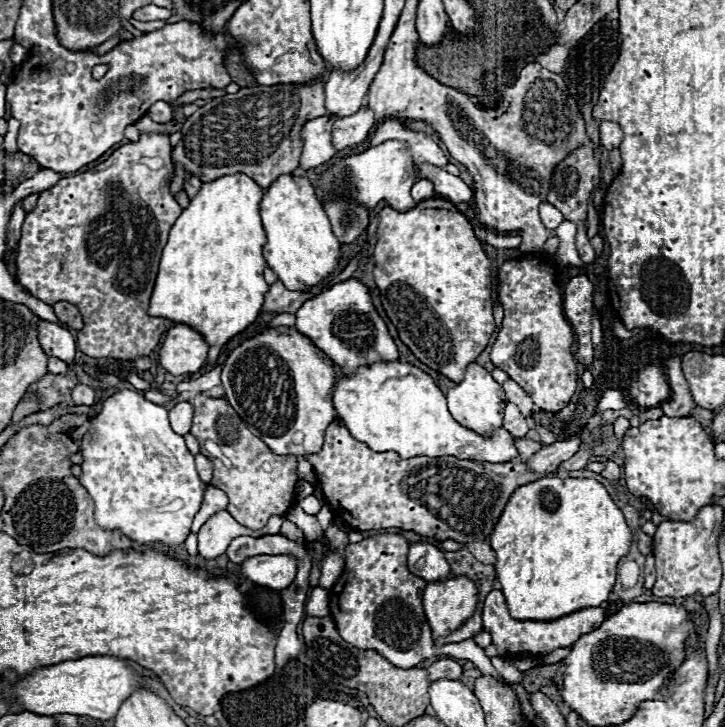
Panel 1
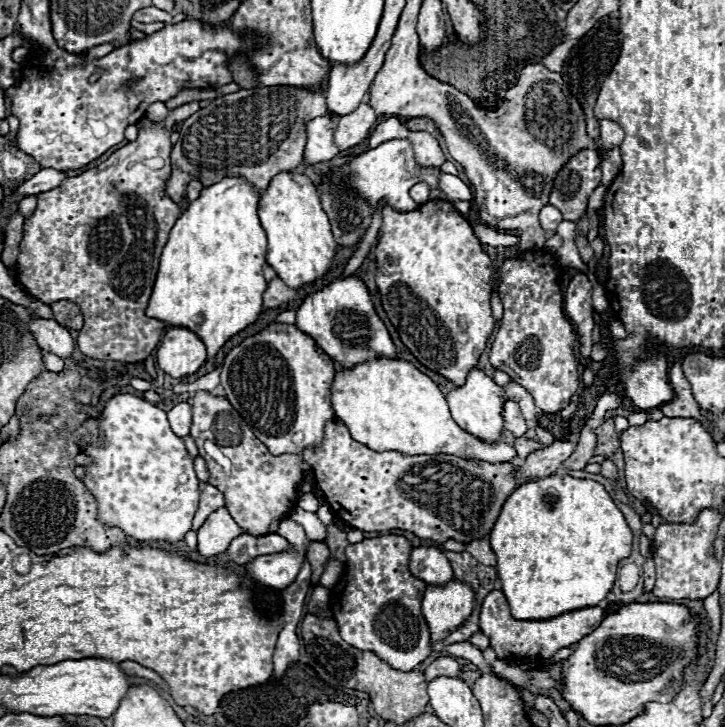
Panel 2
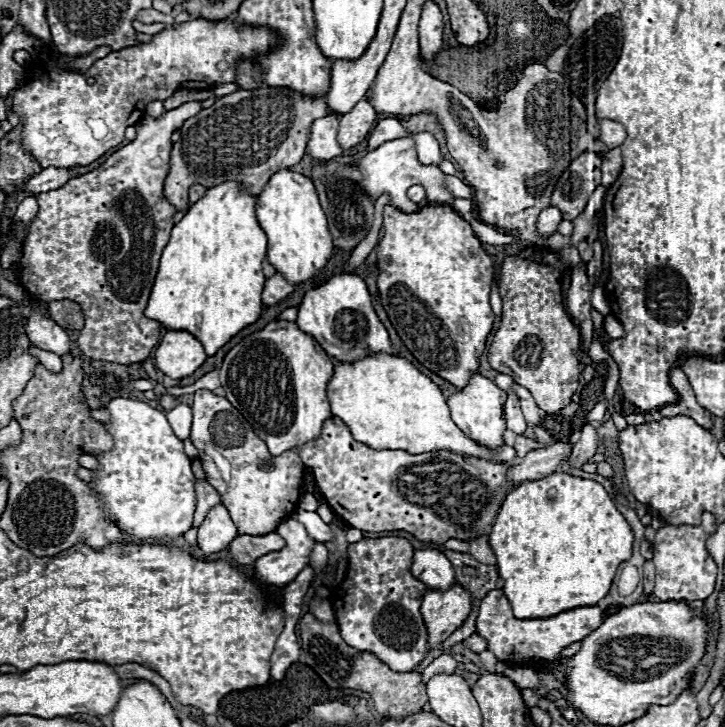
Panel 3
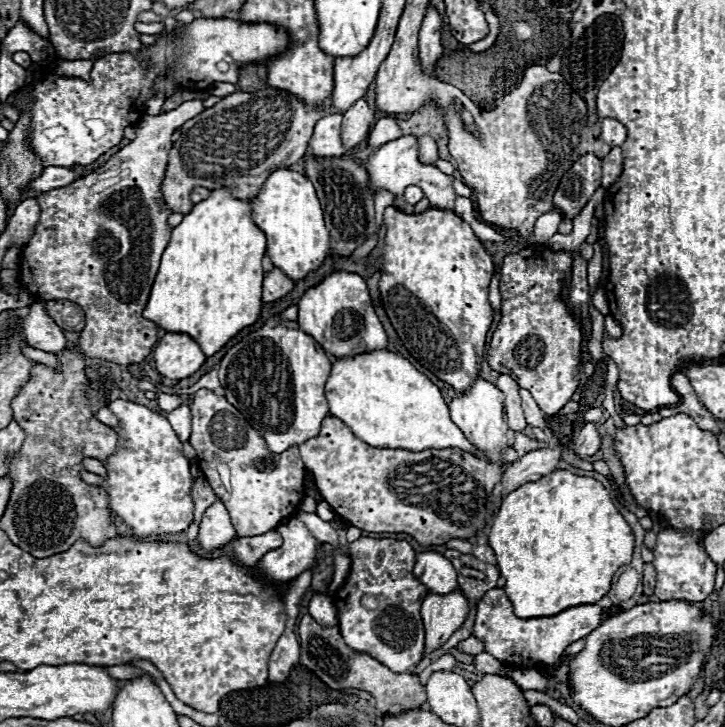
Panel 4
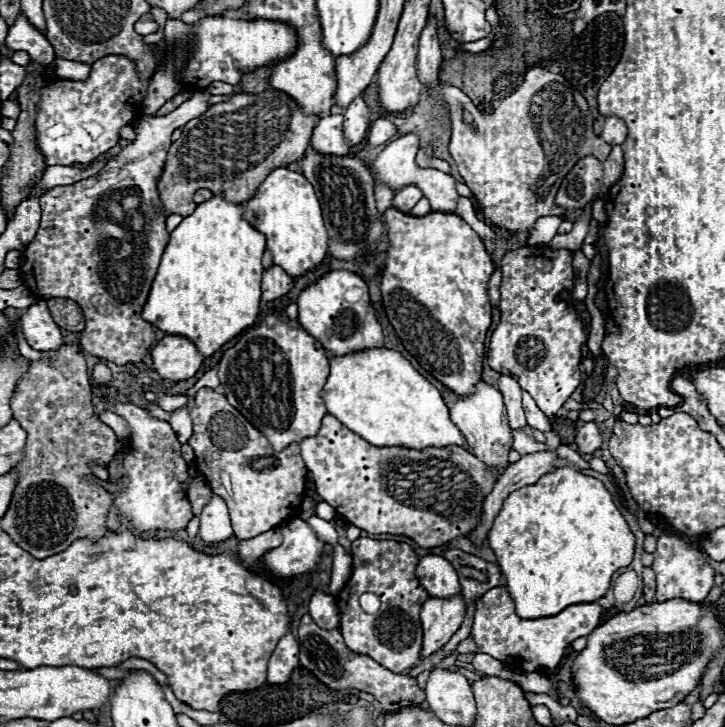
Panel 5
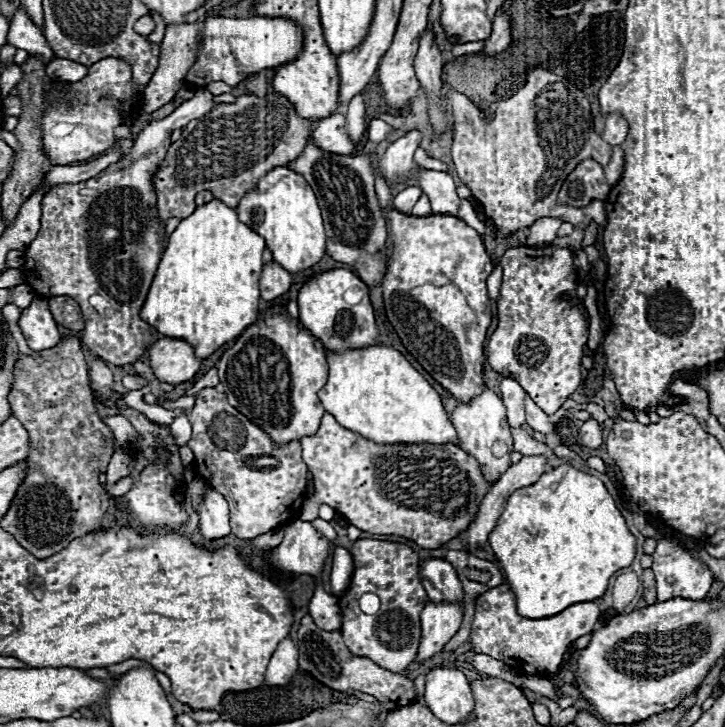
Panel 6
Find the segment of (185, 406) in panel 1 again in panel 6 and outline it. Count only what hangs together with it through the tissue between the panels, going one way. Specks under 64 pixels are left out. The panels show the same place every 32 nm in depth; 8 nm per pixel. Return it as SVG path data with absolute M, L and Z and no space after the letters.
M186 414L178 416L172 424L170 424L170 432L174 436L174 442L178 446L184 446L188 440L190 440L190 434L192 434L192 428L190 428L190 422L186 418Z

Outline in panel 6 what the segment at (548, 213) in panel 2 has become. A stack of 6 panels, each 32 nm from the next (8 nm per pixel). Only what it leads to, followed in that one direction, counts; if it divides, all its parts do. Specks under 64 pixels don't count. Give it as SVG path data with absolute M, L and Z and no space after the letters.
M538 218L530 226L528 246L532 246L532 248L546 248L546 246L550 246L552 240L556 238L556 232L558 232L560 224L562 224L562 220L558 220L558 218Z

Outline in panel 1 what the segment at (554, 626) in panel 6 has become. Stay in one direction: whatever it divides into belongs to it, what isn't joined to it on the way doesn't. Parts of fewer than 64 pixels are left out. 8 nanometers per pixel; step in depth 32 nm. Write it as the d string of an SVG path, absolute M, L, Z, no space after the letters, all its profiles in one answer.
M492 590L486 596L484 606L482 606L482 628L492 634L492 644L496 646L500 658L514 658L514 656L522 658L524 654L528 654L530 658L538 658L538 656L546 656L546 654L558 650L558 648L568 648L580 636L596 630L604 622L604 618L606 616L604 616L602 608L586 608L586 610L578 610L574 614L566 614L562 618L556 618L550 622L538 622L538 624L532 624L528 620L514 620L508 614L508 606L506 606L506 600L500 590Z

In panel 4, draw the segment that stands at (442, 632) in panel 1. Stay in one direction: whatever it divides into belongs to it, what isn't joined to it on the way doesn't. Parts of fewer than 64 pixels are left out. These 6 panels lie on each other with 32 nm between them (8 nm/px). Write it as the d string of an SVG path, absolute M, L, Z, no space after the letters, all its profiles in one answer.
M456 590L446 596L428 594L422 602L422 622L424 622L424 654L438 650L464 622L468 614L466 596Z

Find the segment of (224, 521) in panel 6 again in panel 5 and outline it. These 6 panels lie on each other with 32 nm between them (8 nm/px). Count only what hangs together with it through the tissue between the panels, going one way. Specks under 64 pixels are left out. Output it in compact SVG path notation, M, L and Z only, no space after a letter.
M212 494L210 502L202 508L198 534L206 544L218 544L222 540L228 540L234 534L230 526L226 502L218 494Z

